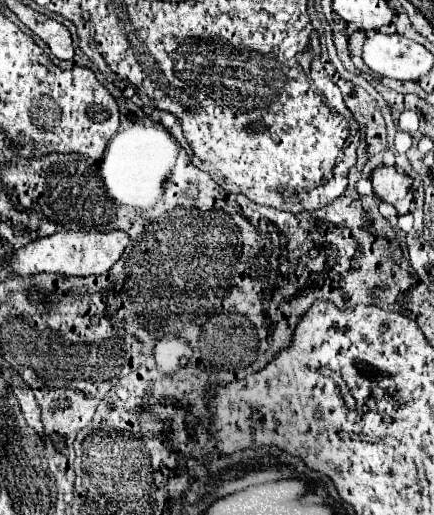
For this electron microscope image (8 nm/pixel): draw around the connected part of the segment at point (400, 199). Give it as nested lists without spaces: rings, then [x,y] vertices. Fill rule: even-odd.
[[[378,166],[372,172],[374,192],[380,200],[394,204],[398,214],[406,214],[412,202],[412,178],[394,166]]]

